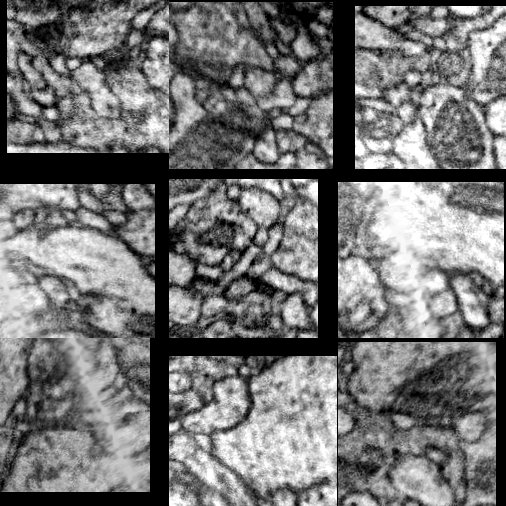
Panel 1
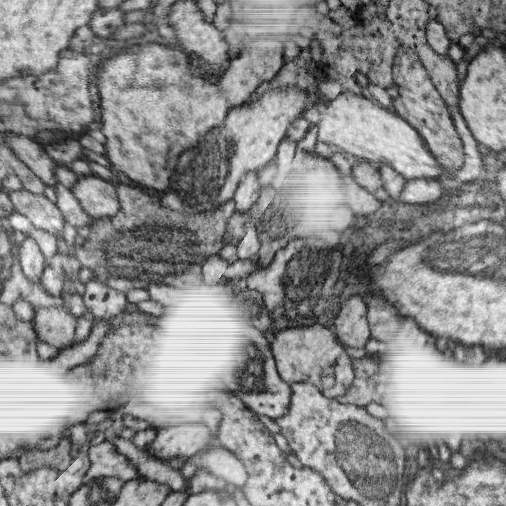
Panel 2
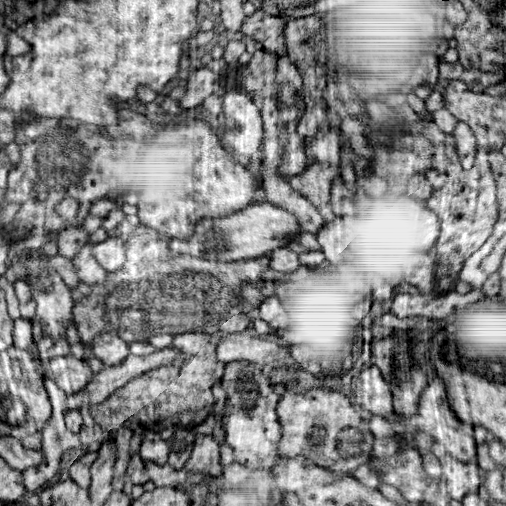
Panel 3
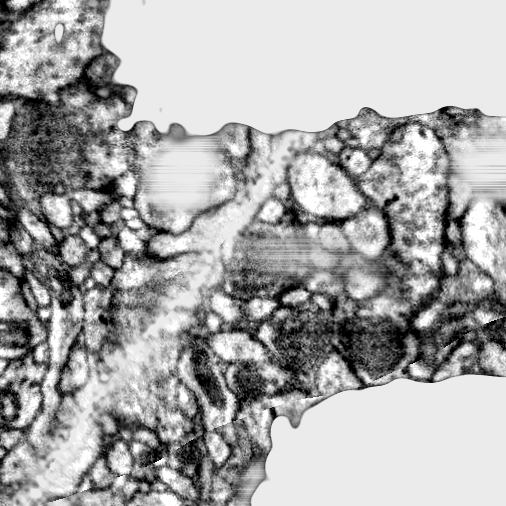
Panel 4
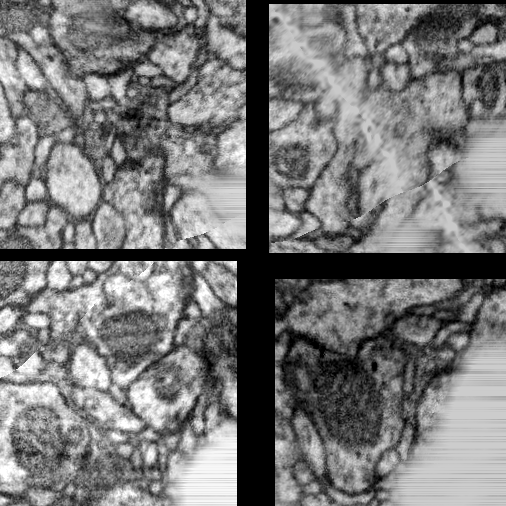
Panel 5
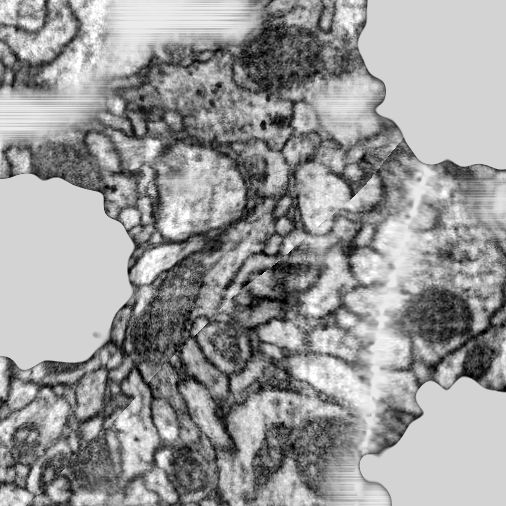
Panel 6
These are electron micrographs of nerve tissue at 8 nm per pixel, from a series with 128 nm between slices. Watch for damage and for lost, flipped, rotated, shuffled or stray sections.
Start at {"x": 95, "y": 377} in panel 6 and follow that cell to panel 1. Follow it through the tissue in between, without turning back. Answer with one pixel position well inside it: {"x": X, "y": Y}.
{"x": 264, "y": 210}

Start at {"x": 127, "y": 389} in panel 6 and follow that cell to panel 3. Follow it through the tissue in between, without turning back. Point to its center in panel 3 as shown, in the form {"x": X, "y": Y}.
{"x": 111, "y": 349}

